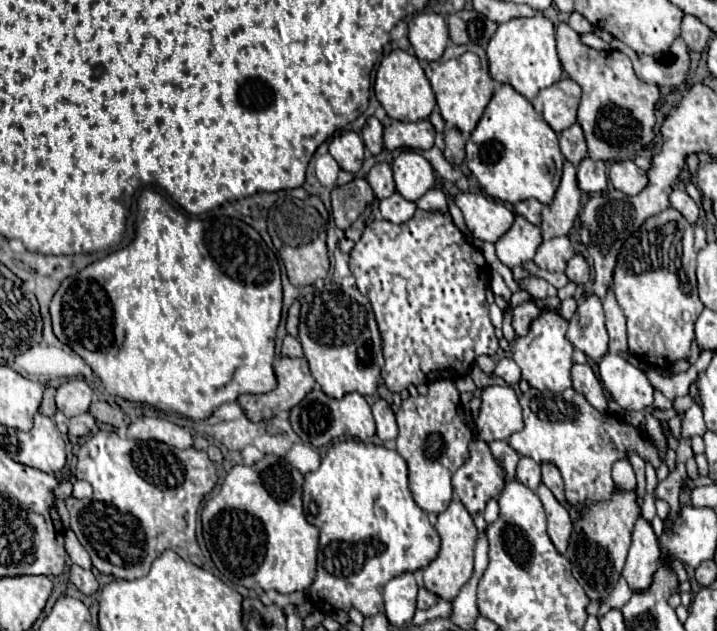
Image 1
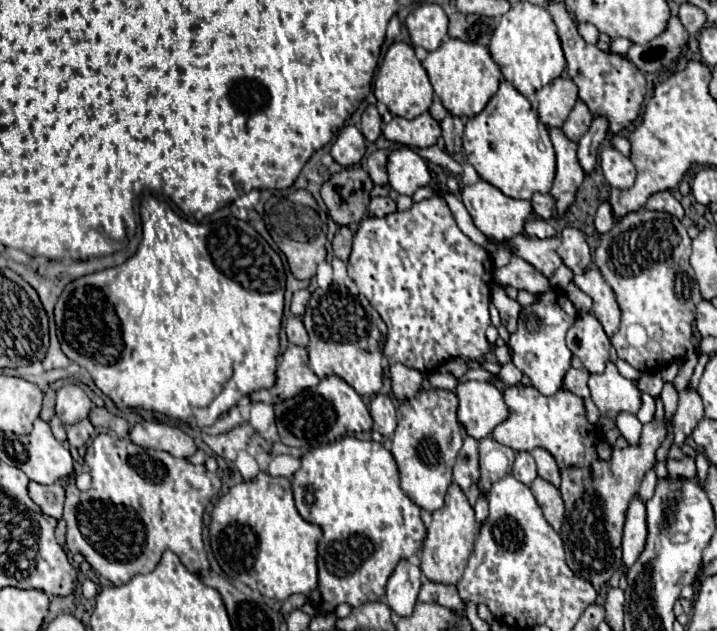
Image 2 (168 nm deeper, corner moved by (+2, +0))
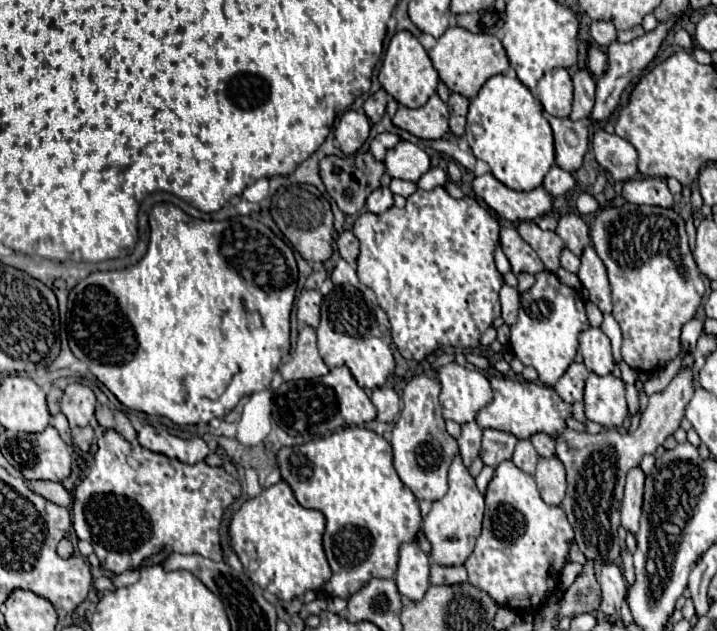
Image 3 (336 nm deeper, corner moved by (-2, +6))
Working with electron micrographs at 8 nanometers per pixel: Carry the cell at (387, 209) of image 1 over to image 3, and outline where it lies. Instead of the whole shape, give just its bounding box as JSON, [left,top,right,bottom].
[366,188,392,214]

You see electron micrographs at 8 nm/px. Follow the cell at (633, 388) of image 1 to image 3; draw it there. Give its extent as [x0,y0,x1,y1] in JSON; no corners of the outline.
[584,374,628,428]

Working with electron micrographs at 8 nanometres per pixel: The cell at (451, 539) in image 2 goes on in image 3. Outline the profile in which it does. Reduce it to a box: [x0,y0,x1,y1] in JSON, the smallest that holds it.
[424,454,484,566]

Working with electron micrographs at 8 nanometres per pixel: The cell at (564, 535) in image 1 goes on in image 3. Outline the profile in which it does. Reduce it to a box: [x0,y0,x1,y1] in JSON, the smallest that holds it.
[534,456,566,506]

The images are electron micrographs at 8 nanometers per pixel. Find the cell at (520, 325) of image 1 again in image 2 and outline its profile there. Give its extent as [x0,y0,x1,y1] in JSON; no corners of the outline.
[492,286,522,332]

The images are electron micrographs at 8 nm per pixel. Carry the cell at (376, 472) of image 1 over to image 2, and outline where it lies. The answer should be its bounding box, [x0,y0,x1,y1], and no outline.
[292,436,426,608]

